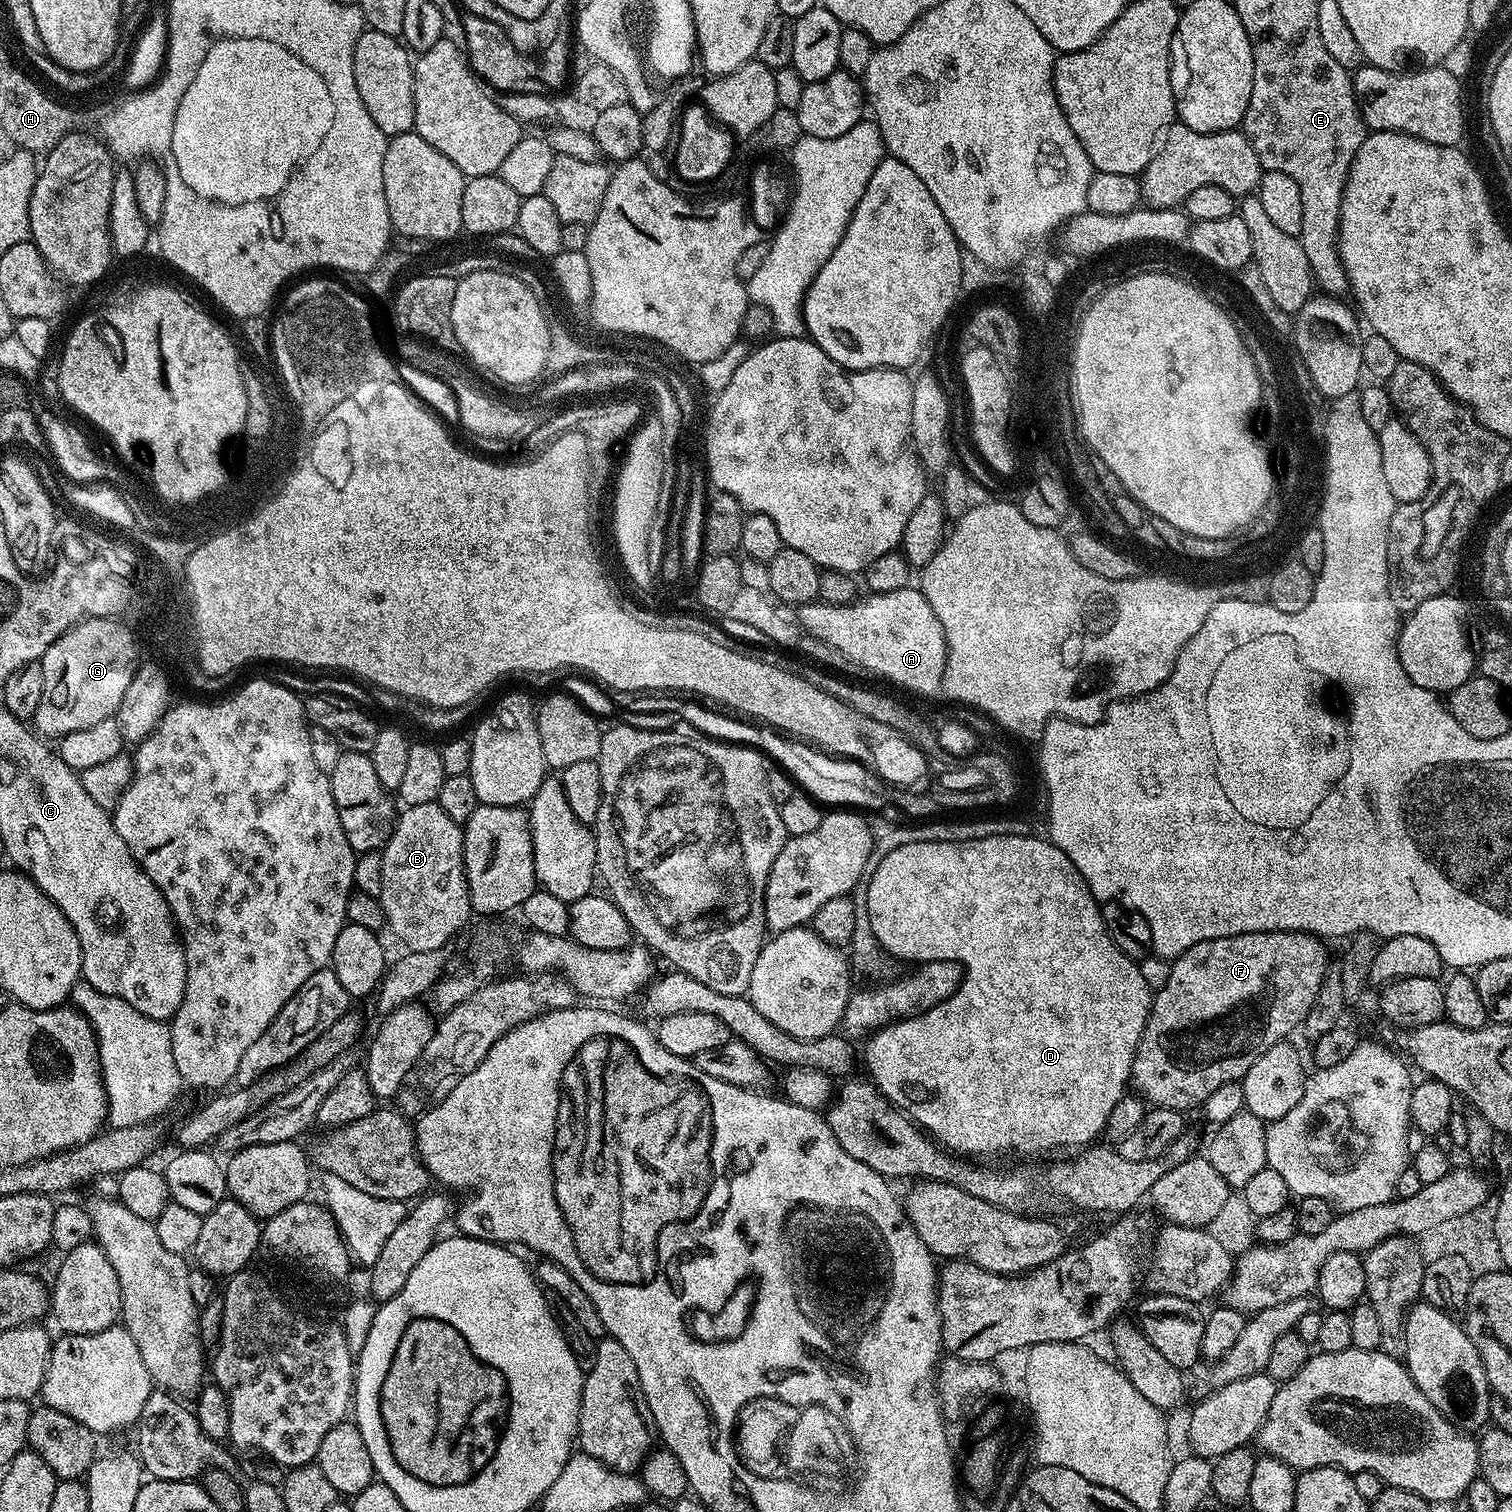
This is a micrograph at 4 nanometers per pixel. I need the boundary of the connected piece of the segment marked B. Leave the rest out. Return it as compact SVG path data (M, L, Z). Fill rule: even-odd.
M440 805L407 806L397 815L396 827L382 849L382 890L380 905L384 908L387 927L409 952L441 950L444 943L473 915L468 879L464 873L464 830L446 815Z

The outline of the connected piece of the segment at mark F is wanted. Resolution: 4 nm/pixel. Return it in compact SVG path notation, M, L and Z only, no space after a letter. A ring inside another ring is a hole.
M1251 932L1250 934L1238 934L1237 936L1227 936L1226 938L1214 938L1206 942L1198 942L1190 946L1171 961L1170 979L1166 986L1155 989L1152 997L1152 1013L1148 1015L1148 1021L1144 1027L1144 1033L1140 1039L1140 1045L1136 1047L1136 1057L1132 1063L1131 1087L1149 1105L1158 1108L1178 1108L1189 1110L1188 1108L1199 1109L1218 1090L1218 1086L1226 1086L1243 1081L1245 1074L1270 1050L1270 1046L1283 1044L1289 1039L1292 1031L1299 1029L1307 1018L1308 1011L1315 1005L1319 994L1319 987L1322 986L1323 978L1330 969L1328 963L1328 952L1324 949L1325 941L1317 938L1310 932Z

